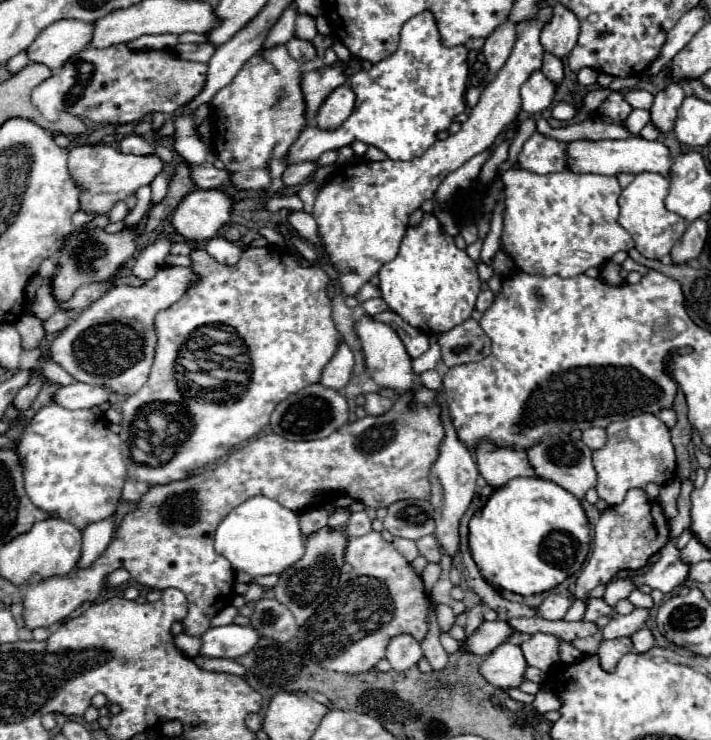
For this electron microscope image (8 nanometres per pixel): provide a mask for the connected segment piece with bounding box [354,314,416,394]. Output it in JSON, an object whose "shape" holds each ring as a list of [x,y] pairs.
{"shape":[[[362,314],[356,324],[356,334],[362,342],[362,350],[364,350],[364,356],[366,356],[366,368],[370,372],[370,376],[374,378],[374,382],[382,388],[394,388],[398,394],[404,394],[404,392],[410,392],[416,382],[414,382],[414,374],[412,374],[412,360],[410,356],[406,354],[406,348],[402,344],[402,340],[398,338],[396,330],[384,322],[378,322],[374,320],[372,316],[368,314]]]}

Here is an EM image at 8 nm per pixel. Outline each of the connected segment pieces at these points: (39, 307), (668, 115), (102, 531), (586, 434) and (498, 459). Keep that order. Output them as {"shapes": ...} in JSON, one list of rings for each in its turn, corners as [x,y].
{"shapes":[[[[50,278],[42,284],[42,288],[36,292],[36,300],[32,304],[32,312],[40,318],[40,320],[46,320],[50,318],[50,314],[54,314],[54,310],[58,310],[56,306],[56,300],[52,296],[52,290],[50,290]]],[[[670,82],[664,90],[660,90],[654,96],[654,104],[650,108],[652,126],[656,130],[660,130],[662,134],[670,132],[674,128],[676,112],[680,108],[682,100],[684,100],[684,90],[682,90],[682,84],[678,84],[678,82]]],[[[114,516],[106,518],[106,522],[94,522],[82,530],[82,556],[78,560],[78,570],[90,568],[98,556],[106,550],[106,546],[112,540],[112,530],[114,530]]],[[[590,428],[582,432],[582,442],[590,450],[600,450],[606,444],[606,430],[604,428]]],[[[482,442],[476,446],[476,462],[480,474],[492,488],[500,488],[512,478],[536,476],[534,468],[528,462],[528,454],[524,450],[522,452],[502,450],[494,448],[488,442]]]]}

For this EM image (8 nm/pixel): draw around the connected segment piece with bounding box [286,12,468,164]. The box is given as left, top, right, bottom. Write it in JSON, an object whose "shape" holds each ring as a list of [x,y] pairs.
{"shape":[[[430,12],[414,16],[402,26],[400,46],[390,58],[348,78],[348,84],[356,94],[356,106],[344,124],[328,132],[314,124],[306,126],[290,146],[286,162],[318,162],[326,150],[338,150],[354,140],[380,148],[390,160],[410,160],[420,156],[436,142],[436,134],[446,130],[456,114],[464,112],[468,80],[466,56],[466,46],[446,48],[440,44],[434,16]]]}

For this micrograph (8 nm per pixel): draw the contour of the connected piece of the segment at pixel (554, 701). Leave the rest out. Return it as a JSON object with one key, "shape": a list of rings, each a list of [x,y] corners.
{"shape":[[[540,690],[540,692],[534,696],[532,706],[534,706],[534,710],[538,710],[538,712],[558,710],[558,706],[560,706],[560,698],[558,698],[556,692],[552,692],[552,690]]]}

